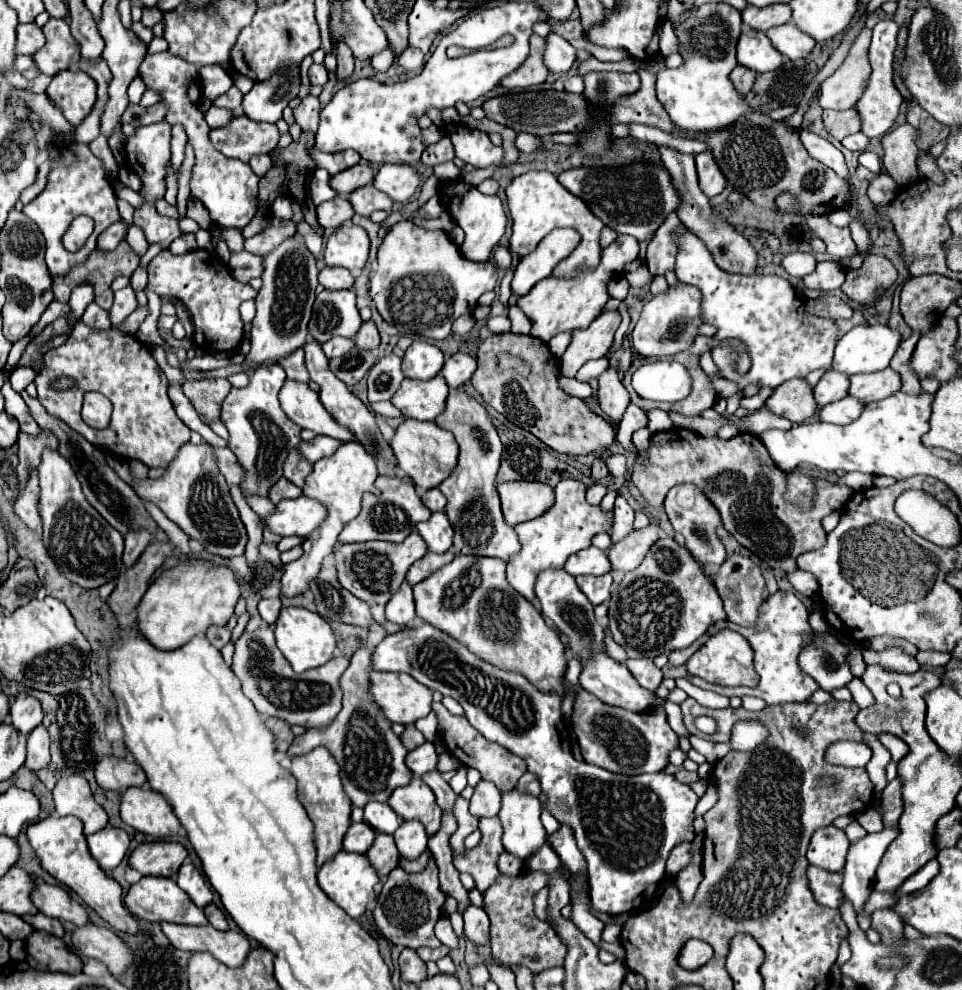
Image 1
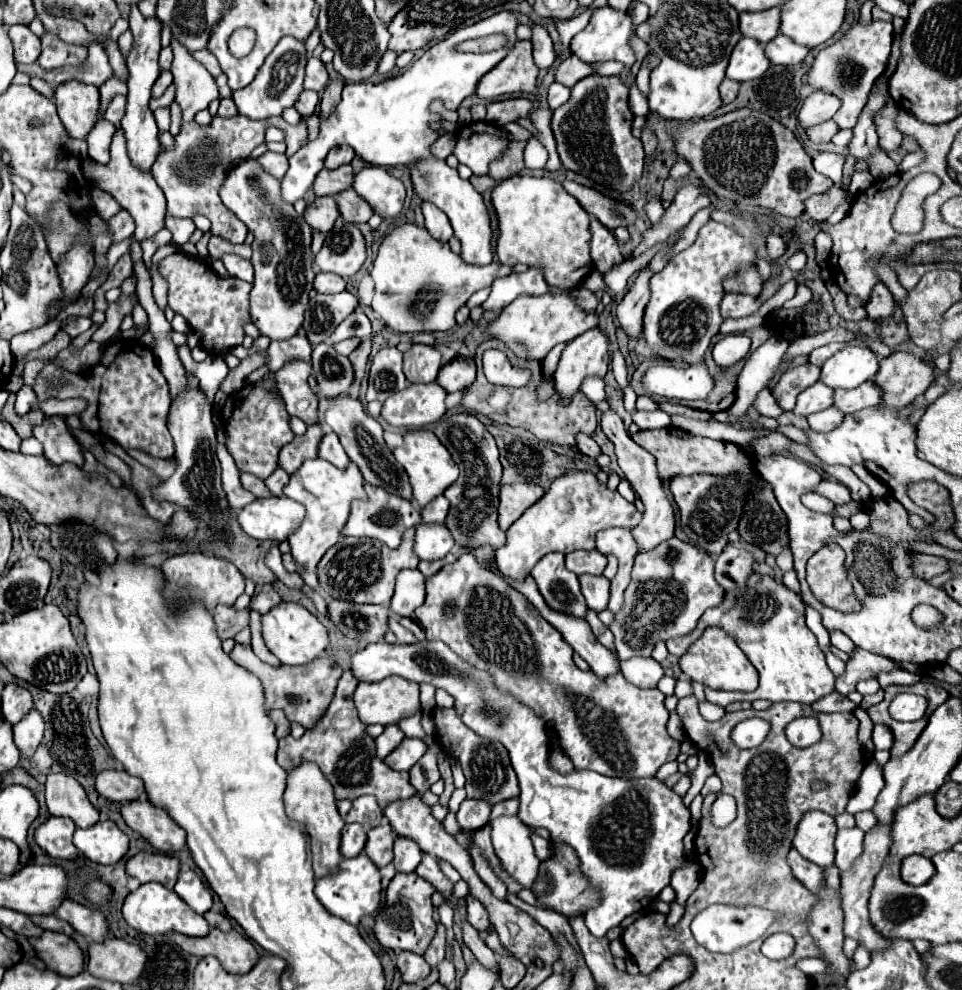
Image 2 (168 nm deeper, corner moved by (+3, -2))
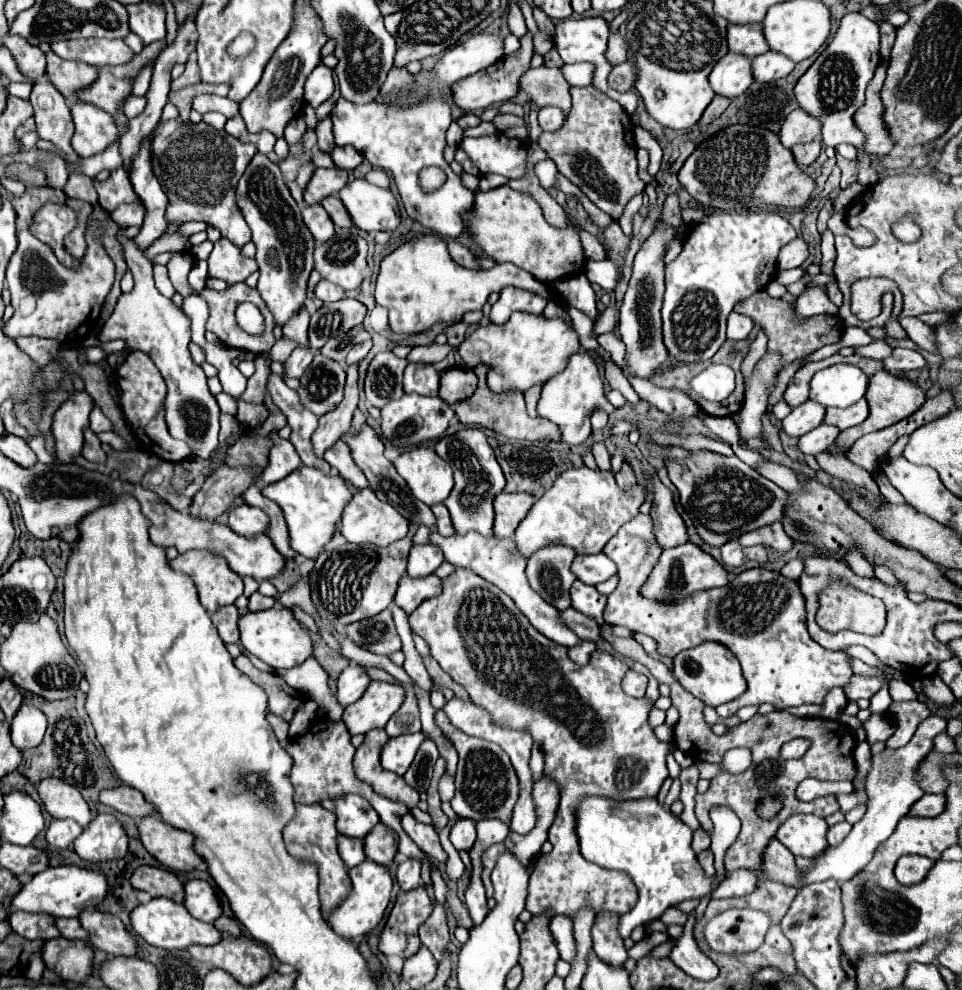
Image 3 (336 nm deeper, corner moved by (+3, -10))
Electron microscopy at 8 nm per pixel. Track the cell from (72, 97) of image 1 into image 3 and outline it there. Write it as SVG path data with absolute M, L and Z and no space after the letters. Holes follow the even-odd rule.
M78 102L72 104L70 110L76 126L76 132L72 136L72 146L80 158L90 158L94 154L100 154L118 140L120 134L118 126L114 118L102 108L88 102Z

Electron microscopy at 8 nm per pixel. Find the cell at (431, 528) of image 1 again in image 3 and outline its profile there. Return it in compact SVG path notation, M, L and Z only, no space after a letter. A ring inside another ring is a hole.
M424 544L424 546L412 546L408 554L408 576L420 578L420 576L430 576L434 570L444 562L444 556L438 546L434 544Z

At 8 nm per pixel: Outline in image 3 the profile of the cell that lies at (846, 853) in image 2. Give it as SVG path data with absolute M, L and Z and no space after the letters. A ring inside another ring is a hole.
M840 822L840 824L834 824L834 826L830 826L828 828L828 834L826 834L826 840L828 840L828 844L830 846L836 846L836 844L840 844L842 840L844 840L844 836L850 832L850 824L848 822Z

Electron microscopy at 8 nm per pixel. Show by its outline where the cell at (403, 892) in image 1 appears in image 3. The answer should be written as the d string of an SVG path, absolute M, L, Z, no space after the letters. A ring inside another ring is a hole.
M424 886L416 890L402 892L396 898L396 904L386 920L386 926L380 934L380 952L386 956L410 958L420 948L418 928L430 916L432 900L426 894Z

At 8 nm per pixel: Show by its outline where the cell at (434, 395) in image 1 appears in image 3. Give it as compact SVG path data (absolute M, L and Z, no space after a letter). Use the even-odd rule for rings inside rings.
M404 394L402 398L392 400L390 404L386 404L382 408L380 428L382 428L382 434L386 440L398 442L402 448L414 448L422 442L440 438L446 432L452 418L454 418L454 410L444 400L426 398L420 394Z

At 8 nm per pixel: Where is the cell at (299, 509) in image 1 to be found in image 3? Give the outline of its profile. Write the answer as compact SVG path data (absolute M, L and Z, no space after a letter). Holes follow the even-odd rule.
M240 504L240 506L228 510L228 526L246 538L252 538L254 534L266 532L268 516L256 506Z

